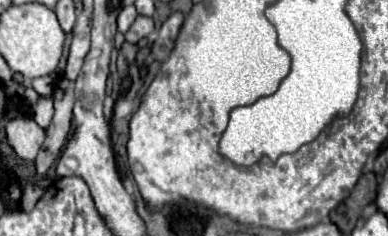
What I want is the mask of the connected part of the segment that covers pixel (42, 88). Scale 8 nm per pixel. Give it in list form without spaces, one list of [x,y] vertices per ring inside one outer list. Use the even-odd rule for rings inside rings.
[[[45,76],[31,81],[32,88],[43,97],[52,95],[54,89],[54,79],[51,76]]]

